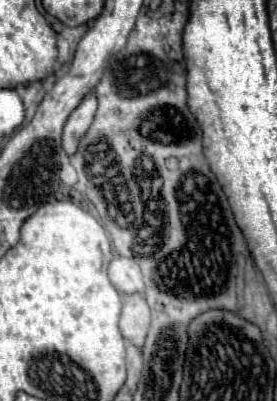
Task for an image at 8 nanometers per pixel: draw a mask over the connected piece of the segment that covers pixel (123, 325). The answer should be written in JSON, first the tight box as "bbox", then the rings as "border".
{"bbox":[120,295,150,347],"border":[[[124,295],[120,315],[120,331],[124,339],[136,347],[144,345],[150,327],[150,307],[142,295]]]}

